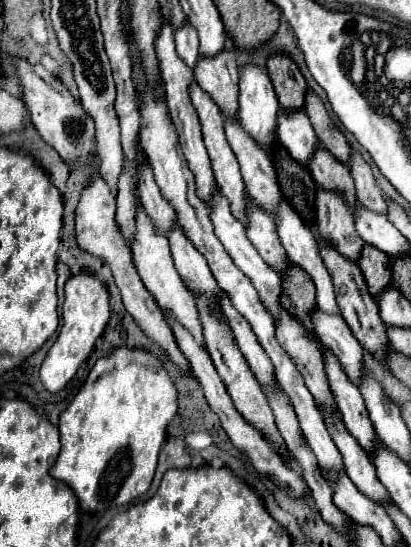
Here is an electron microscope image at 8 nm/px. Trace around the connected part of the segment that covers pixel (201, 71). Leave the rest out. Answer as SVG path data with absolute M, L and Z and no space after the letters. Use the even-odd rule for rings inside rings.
M224 47L216 55L200 57L194 73L198 85L214 99L222 113L238 111L236 47Z

